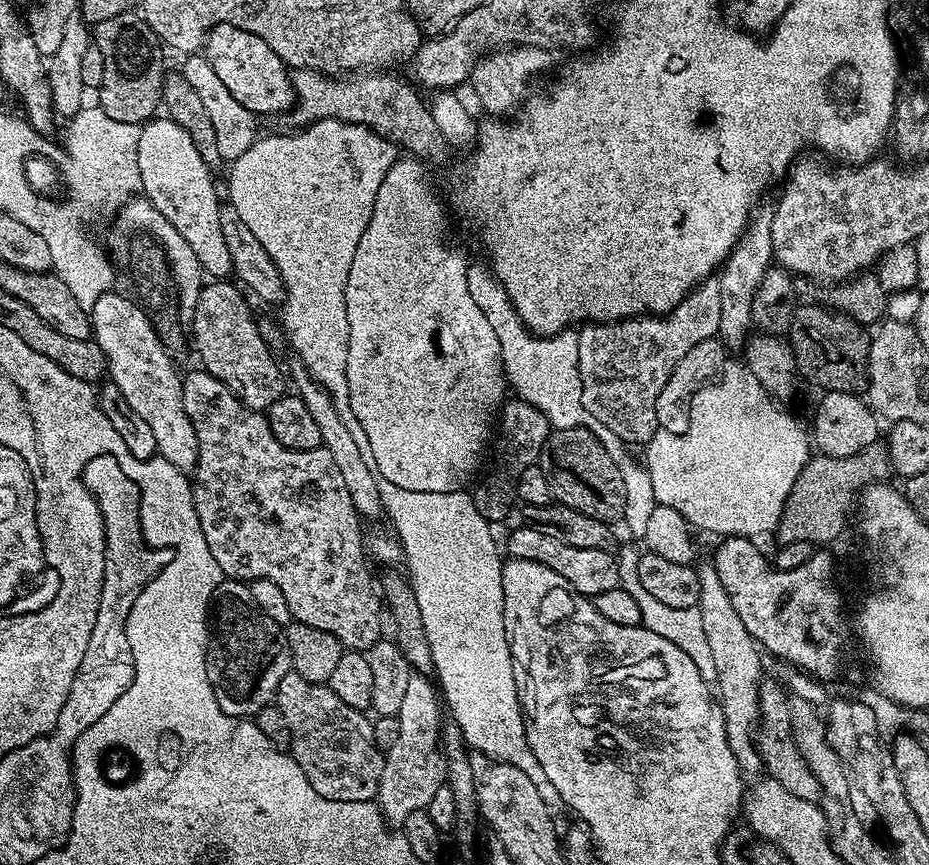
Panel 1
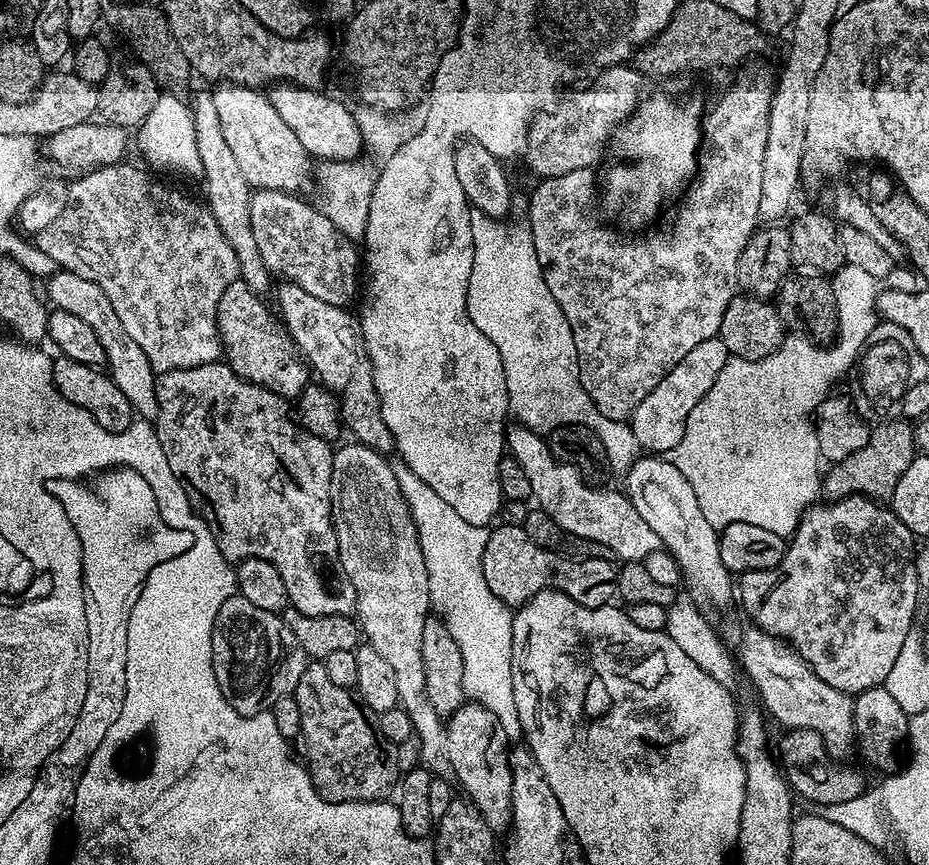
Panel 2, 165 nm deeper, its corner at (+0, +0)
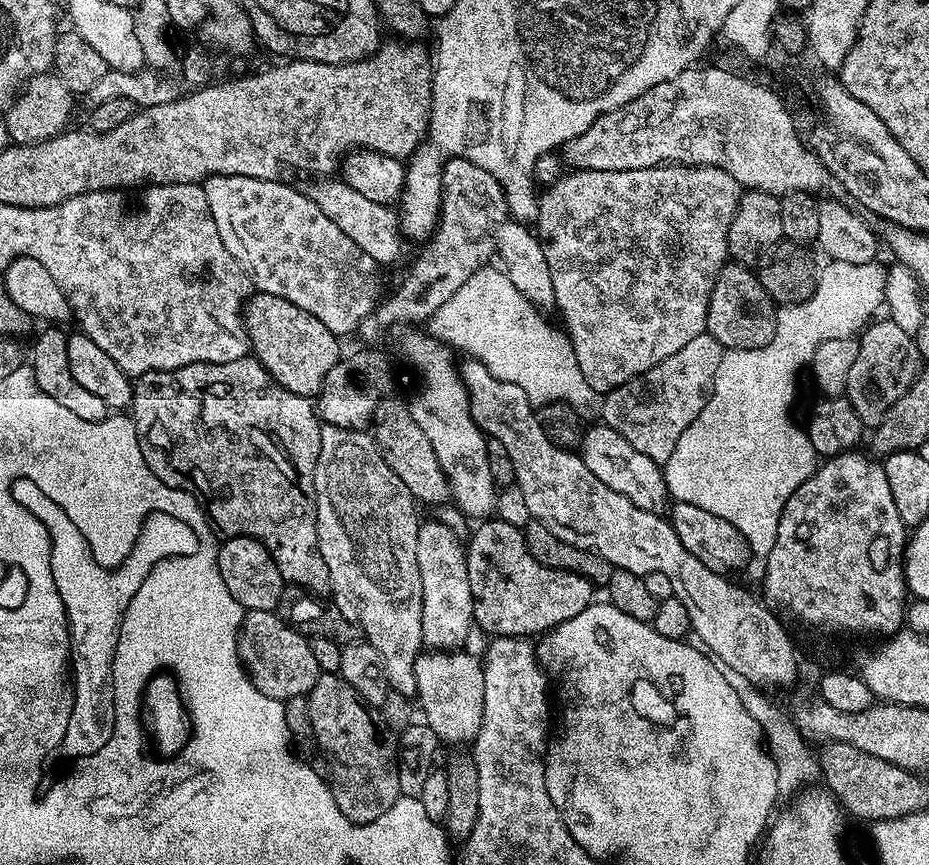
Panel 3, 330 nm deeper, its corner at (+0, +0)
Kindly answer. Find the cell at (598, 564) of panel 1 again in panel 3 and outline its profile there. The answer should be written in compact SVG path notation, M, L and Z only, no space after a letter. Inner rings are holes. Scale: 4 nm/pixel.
M497 518L477 524L476 533L466 540L466 555L474 606L472 619L479 631L489 632L492 638L536 638L574 618L574 614L582 614L594 603L594 585L573 572L542 566L530 554L521 529Z

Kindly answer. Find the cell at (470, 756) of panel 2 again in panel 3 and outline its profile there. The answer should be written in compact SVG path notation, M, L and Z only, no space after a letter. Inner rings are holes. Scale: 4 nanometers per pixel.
M468 650L438 652L421 651L414 666L416 678L416 695L418 708L423 719L438 734L441 745L471 745L482 730L484 699L486 698L486 682L484 681L484 665L476 661Z

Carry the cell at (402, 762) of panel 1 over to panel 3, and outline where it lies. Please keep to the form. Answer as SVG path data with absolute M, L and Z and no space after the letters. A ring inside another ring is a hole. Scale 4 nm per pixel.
M425 519L418 530L418 574L422 578L422 638L424 648L438 652L450 652L465 647L468 635L474 632L474 606L470 594L470 574L465 545L457 533L439 519Z

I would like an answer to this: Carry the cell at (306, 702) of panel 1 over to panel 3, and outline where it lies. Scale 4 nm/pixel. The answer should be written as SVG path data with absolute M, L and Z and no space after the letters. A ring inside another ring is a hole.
M321 672L318 682L308 691L312 739L328 755L332 767L330 787L338 810L352 824L374 822L399 798L398 736L386 726L379 707L368 704L350 682L335 672Z

